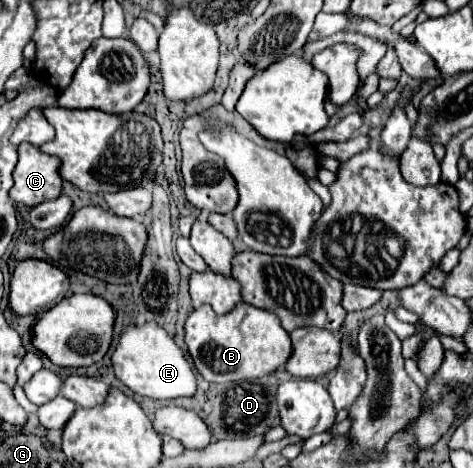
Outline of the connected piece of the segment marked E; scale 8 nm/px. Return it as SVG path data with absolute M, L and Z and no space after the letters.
M147 322L145 326L129 326L121 334L115 352L111 354L111 362L117 378L139 396L153 400L173 400L195 394L195 374L189 362L175 340L155 322Z

